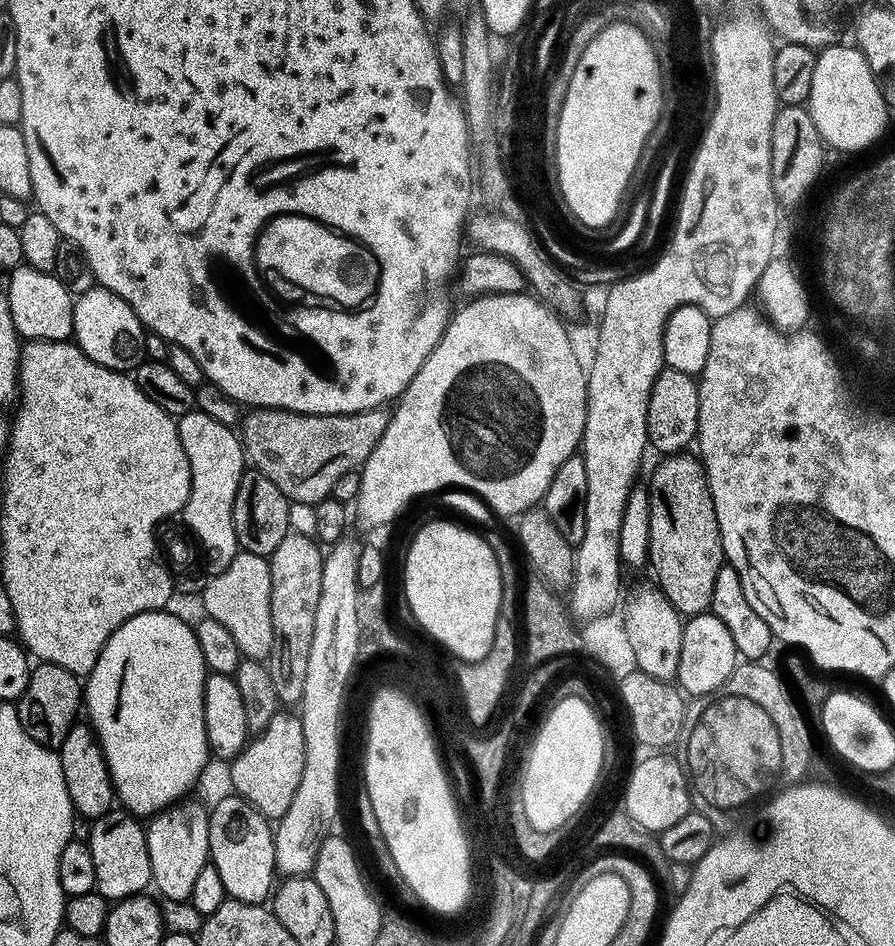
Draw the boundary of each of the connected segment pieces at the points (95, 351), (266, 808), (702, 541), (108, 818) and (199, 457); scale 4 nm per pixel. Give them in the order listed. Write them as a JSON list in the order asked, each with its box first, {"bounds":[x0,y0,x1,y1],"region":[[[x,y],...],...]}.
[{"bounds":[72,286,146,373],"region":[[[97,286],[75,297],[72,305],[72,336],[75,344],[94,362],[115,372],[131,373],[146,359],[145,333],[144,325],[131,306],[109,288]]]},{"bounds":[231,710,304,822],"region":[[[288,710],[277,712],[266,726],[251,742],[245,744],[244,751],[231,761],[232,778],[235,795],[254,805],[269,821],[275,822],[294,802],[294,790],[302,782],[304,765],[304,735],[299,715],[292,716]]]},{"bounds":[646,455,726,617],"region":[[[665,455],[646,481],[650,498],[650,546],[648,547],[648,564],[656,577],[659,586],[670,606],[680,612],[681,617],[701,616],[709,611],[714,598],[714,578],[726,562],[722,550],[722,534],[718,530],[718,514],[714,514],[714,498],[710,494],[708,475],[704,472],[703,463],[695,455]]]},{"bounds":[87,810,153,902],"region":[[[111,810],[93,819],[87,842],[90,855],[94,857],[96,891],[109,902],[129,900],[132,896],[141,895],[153,883],[145,825],[131,812],[119,811]]]},{"bounds":[176,410,246,577],"region":[[[195,410],[179,417],[176,429],[182,438],[182,450],[186,450],[192,475],[190,494],[184,504],[182,519],[202,553],[202,564],[207,575],[214,577],[222,574],[226,566],[230,566],[238,551],[234,528],[234,502],[235,495],[238,494],[239,480],[246,469],[244,445],[229,425],[214,422],[214,418]]]}]

